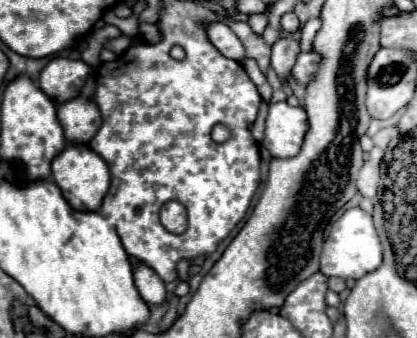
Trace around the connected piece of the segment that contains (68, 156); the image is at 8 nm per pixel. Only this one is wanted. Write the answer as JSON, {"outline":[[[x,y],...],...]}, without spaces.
{"outline":[[[67,144],[65,150],[57,154],[55,160],[51,162],[51,172],[53,172],[55,184],[63,192],[63,198],[75,210],[99,210],[103,196],[109,190],[111,176],[103,158],[99,158],[99,154],[95,154],[87,144]]]}

